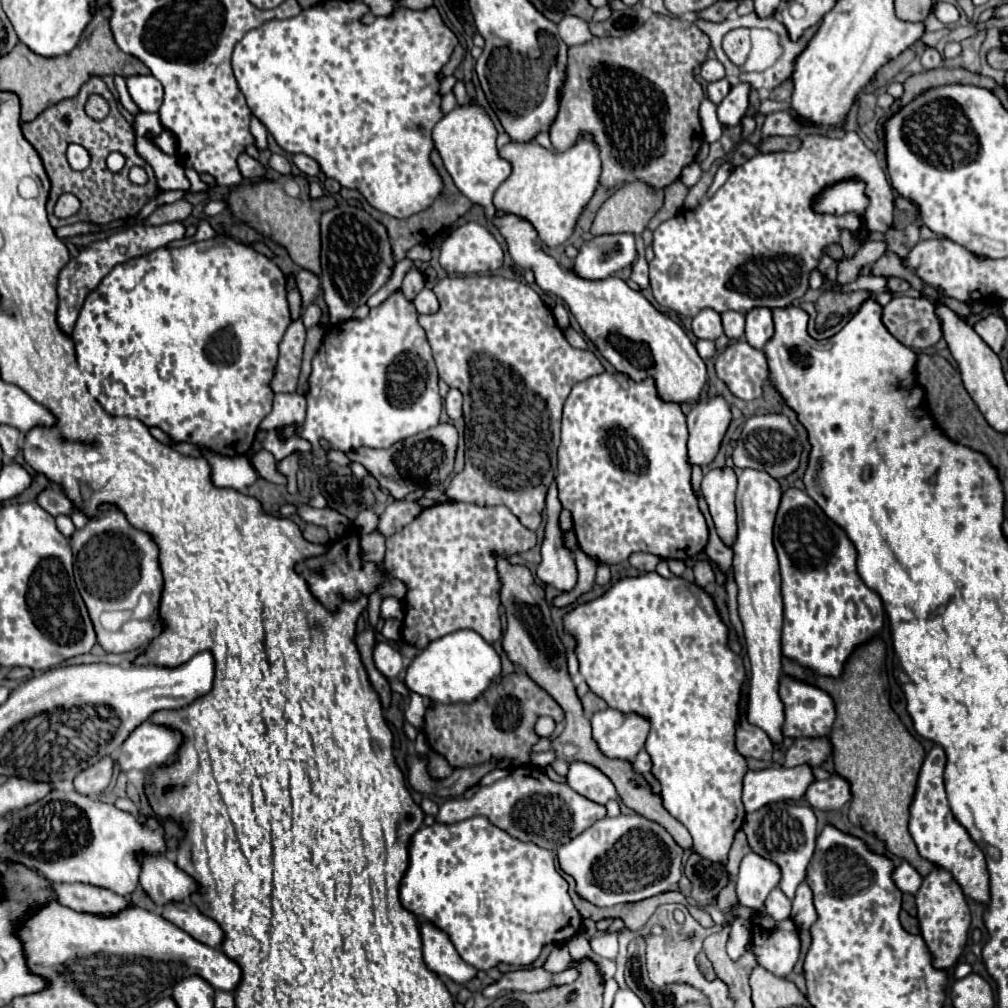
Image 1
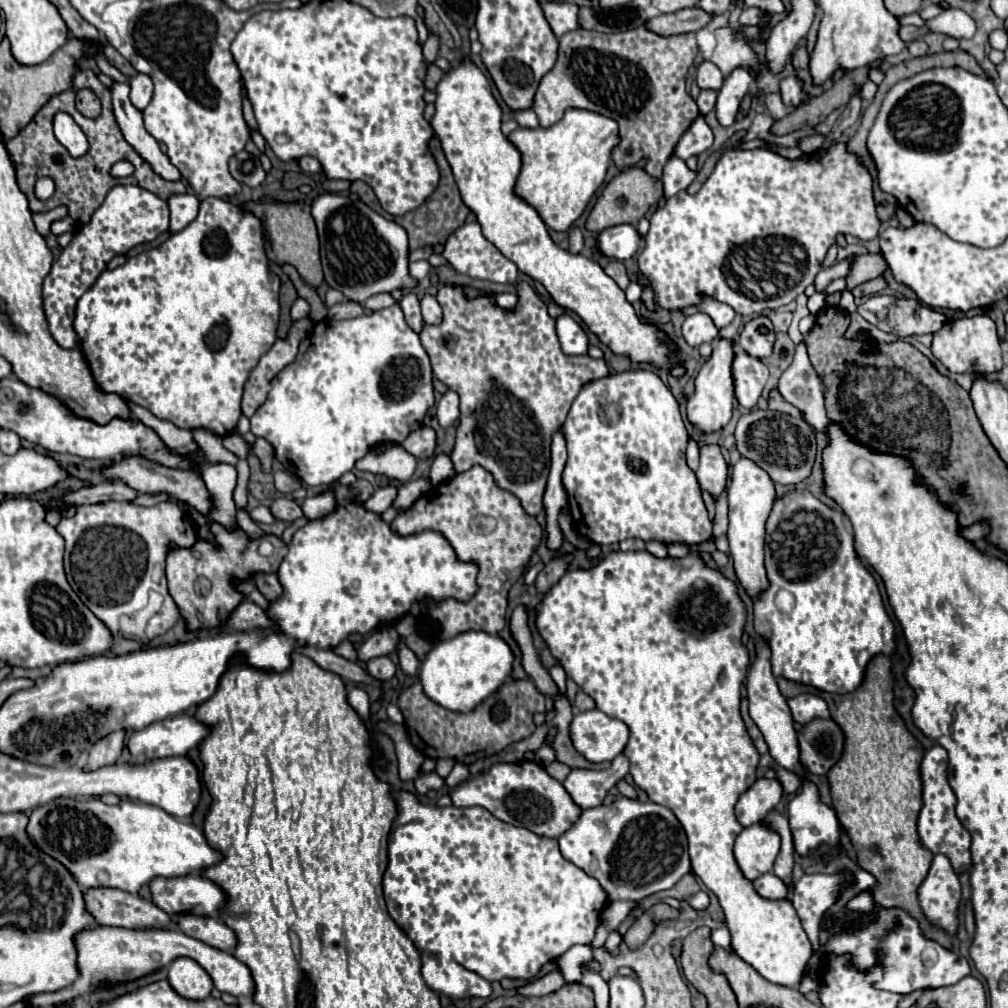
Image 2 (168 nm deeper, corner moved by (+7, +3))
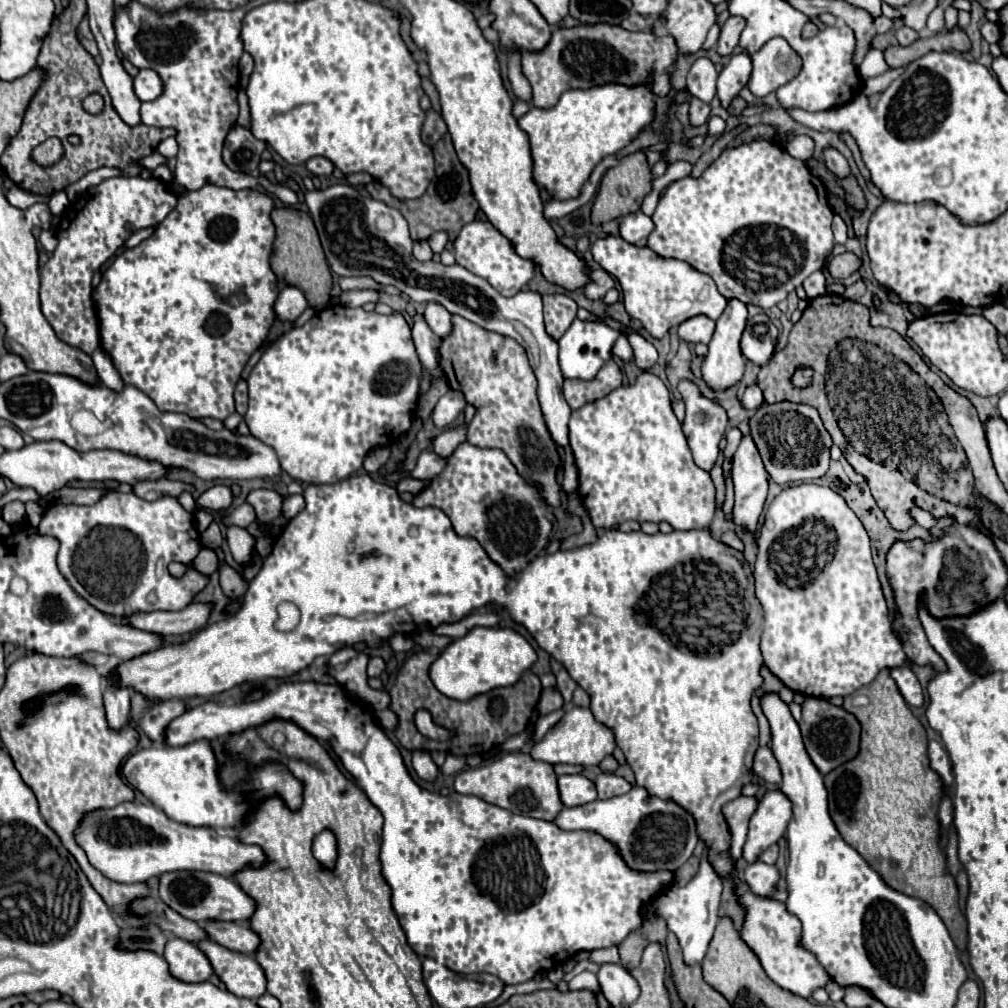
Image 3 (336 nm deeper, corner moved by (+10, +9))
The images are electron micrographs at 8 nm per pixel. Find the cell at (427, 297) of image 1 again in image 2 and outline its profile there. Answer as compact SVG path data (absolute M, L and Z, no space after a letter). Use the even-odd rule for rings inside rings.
M424 296L422 302L420 302L420 306L422 306L422 316L424 316L426 324L438 324L438 322L442 322L442 308L436 302L434 296Z

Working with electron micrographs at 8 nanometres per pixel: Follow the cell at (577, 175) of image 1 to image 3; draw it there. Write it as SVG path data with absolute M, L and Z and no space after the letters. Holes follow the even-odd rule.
M607 84L591 90L567 90L553 108L541 110L531 106L517 122L531 142L535 184L545 188L553 200L565 202L579 198L593 168L605 156L625 148L651 120L653 94L649 86L627 88L621 84Z

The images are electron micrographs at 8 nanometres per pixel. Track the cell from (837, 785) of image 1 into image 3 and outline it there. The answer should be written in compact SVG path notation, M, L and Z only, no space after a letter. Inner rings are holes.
M765 746L765 748L759 748L757 754L755 754L755 762L753 762L753 772L757 776L761 776L765 782L769 784L779 784L781 782L781 770L779 770L779 764L773 756L773 752Z

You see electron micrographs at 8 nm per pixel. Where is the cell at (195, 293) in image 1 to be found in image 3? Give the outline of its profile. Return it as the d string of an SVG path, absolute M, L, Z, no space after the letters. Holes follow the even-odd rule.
M205 184L203 188L195 192L187 192L179 198L175 210L157 226L155 234L147 240L143 240L139 246L125 250L115 258L115 262L105 270L99 286L93 290L93 306L99 318L99 336L101 336L101 348L111 356L115 370L123 378L125 384L131 384L145 392L161 412L181 412L191 418L217 418L225 420L229 414L235 412L233 402L233 390L237 380L241 378L241 372L251 358L251 354L263 344L263 340L269 334L269 328L275 320L275 300L279 296L277 290L277 276L273 274L269 266L271 246L275 240L275 226L269 218L273 210L273 198L259 190L229 190L219 188L215 184Z

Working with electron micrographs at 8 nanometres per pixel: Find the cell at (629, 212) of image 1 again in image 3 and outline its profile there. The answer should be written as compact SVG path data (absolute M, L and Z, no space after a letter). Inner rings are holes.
M635 152L635 154L621 158L621 162L615 168L609 168L605 176L601 178L601 186L599 186L599 192L591 208L591 224L603 224L603 222L627 216L631 212L637 212L637 200L641 206L643 198L651 194L651 190L653 190L653 174L647 164L645 154Z

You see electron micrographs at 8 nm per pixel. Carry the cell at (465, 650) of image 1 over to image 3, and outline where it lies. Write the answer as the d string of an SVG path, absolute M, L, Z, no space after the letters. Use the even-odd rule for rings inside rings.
M473 628L463 638L453 640L439 658L431 664L429 676L435 688L453 700L467 702L473 696L489 692L499 686L511 686L521 672L537 660L531 644L511 628Z

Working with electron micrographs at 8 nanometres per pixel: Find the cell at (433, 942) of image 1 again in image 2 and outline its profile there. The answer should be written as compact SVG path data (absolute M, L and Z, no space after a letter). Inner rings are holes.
M422 956L422 976L430 990L448 996L450 1000L462 998L490 998L492 986L478 974L462 968L456 962L442 964L434 956Z

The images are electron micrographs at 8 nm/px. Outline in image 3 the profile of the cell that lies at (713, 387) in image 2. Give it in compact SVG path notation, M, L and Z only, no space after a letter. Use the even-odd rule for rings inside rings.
M729 300L723 316L717 320L715 334L713 334L713 338L709 342L709 354L703 358L703 366L701 366L703 380L713 392L725 392L727 388L735 386L741 380L741 376L743 376L745 364L743 364L743 354L739 350L739 338L743 334L745 322L747 322L747 308L745 308L745 304L739 302L739 300Z

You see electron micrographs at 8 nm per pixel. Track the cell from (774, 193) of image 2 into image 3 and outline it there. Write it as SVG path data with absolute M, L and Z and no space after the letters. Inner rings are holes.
M769 140L725 148L701 178L687 176L669 184L651 218L655 230L645 240L647 248L661 258L683 260L691 268L711 276L727 300L737 298L763 310L785 300L809 274L821 270L835 246L831 232L833 212L825 200L823 184L809 174L803 160L789 156L785 148Z

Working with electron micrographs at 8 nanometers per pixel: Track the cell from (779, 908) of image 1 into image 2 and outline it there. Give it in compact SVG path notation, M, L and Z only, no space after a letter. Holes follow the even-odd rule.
M766 872L760 878L756 878L754 888L762 898L770 898L770 900L782 900L788 896L786 884L774 872Z

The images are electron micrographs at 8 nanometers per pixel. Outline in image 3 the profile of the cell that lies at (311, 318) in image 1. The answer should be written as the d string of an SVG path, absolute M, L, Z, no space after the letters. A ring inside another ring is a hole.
M295 286L281 288L279 298L275 302L277 318L293 322L305 308L307 308L307 298L305 298L305 294L299 288L295 288Z

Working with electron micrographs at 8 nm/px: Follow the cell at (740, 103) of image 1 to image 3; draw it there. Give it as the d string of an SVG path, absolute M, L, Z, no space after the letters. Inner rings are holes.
M749 54L731 56L729 64L721 70L717 80L717 96L723 108L727 108L731 100L739 94L739 90L749 82L749 76L751 76L751 56Z

